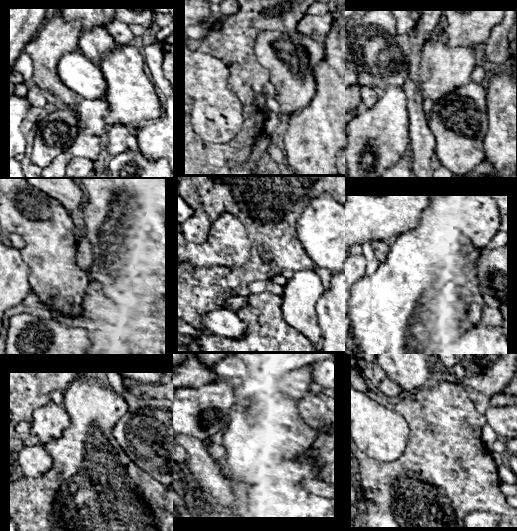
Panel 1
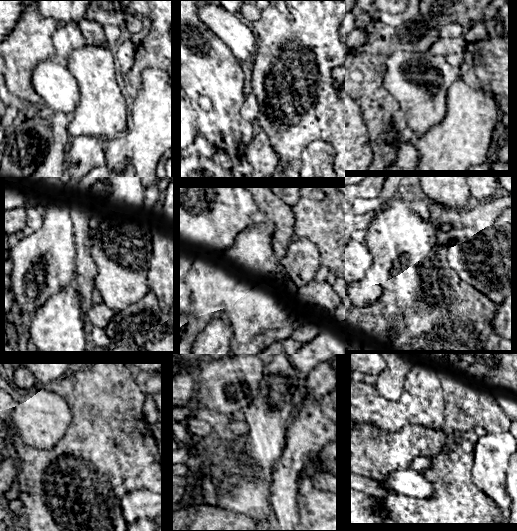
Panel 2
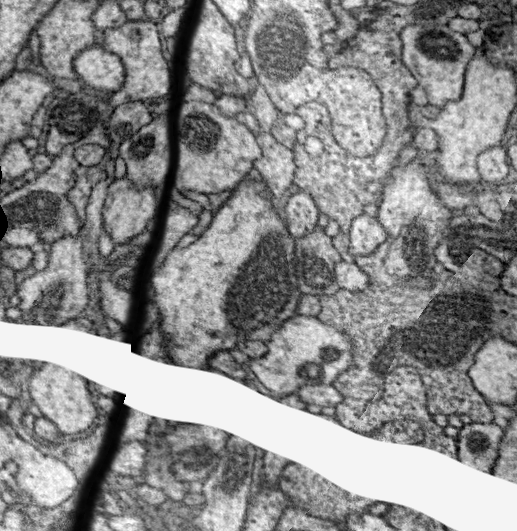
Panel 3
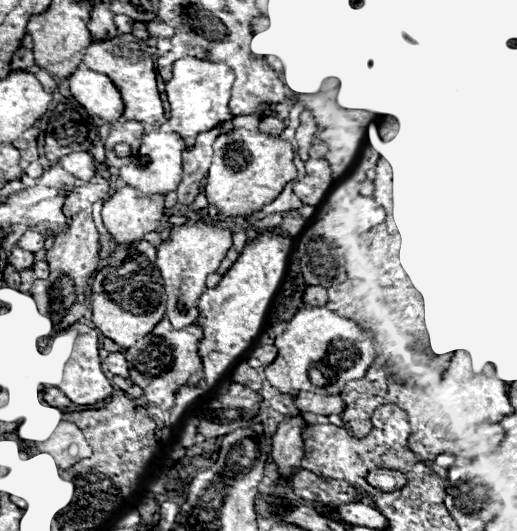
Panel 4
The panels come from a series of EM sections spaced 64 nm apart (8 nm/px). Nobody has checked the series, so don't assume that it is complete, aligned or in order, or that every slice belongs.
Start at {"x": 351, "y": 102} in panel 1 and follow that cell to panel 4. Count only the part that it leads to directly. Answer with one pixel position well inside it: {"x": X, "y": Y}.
{"x": 22, "y": 261}

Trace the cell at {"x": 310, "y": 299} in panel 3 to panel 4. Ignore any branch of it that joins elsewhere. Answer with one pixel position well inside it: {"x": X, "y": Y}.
{"x": 314, "y": 296}

